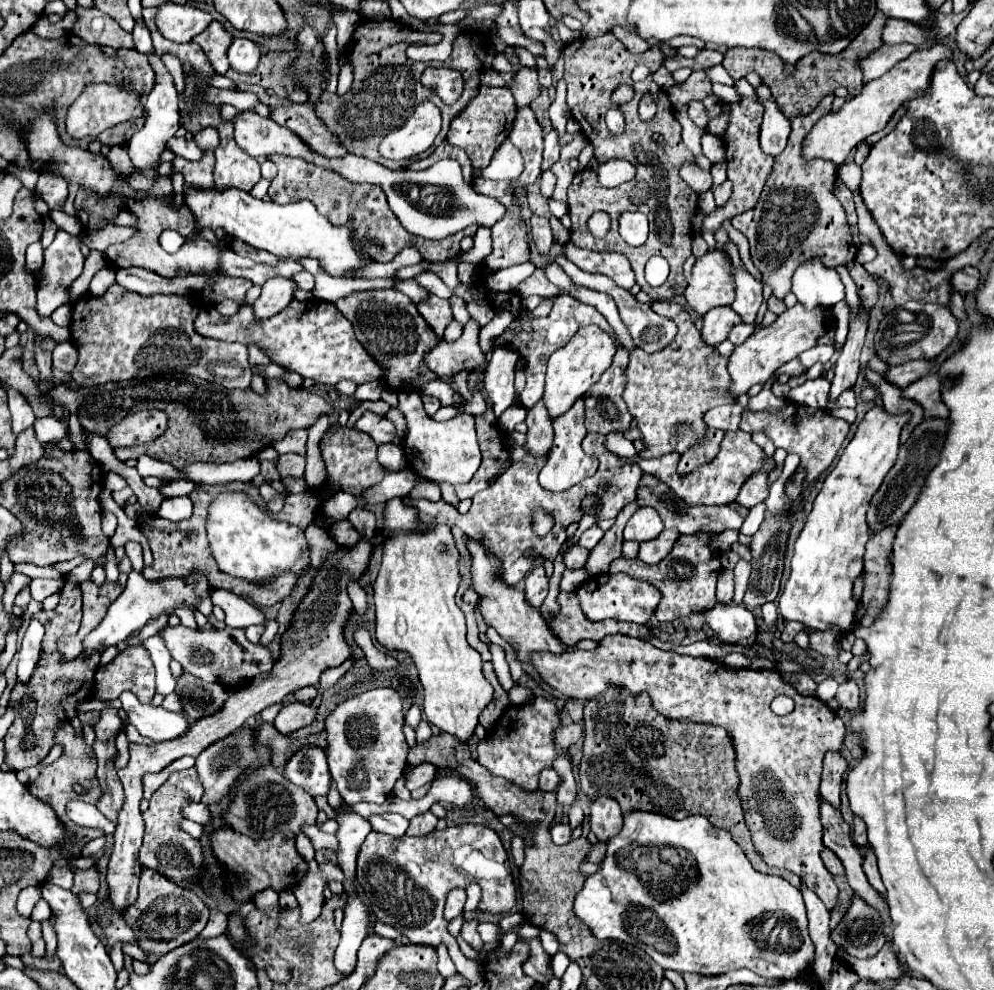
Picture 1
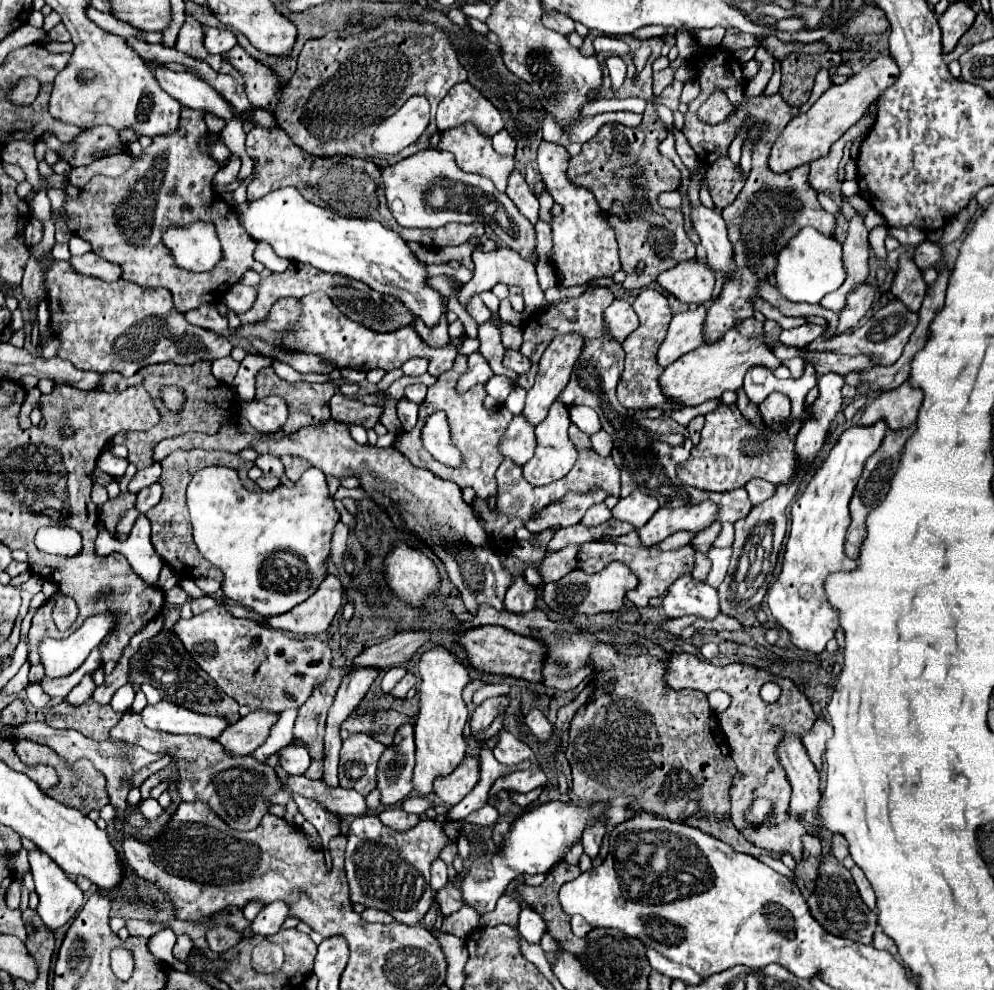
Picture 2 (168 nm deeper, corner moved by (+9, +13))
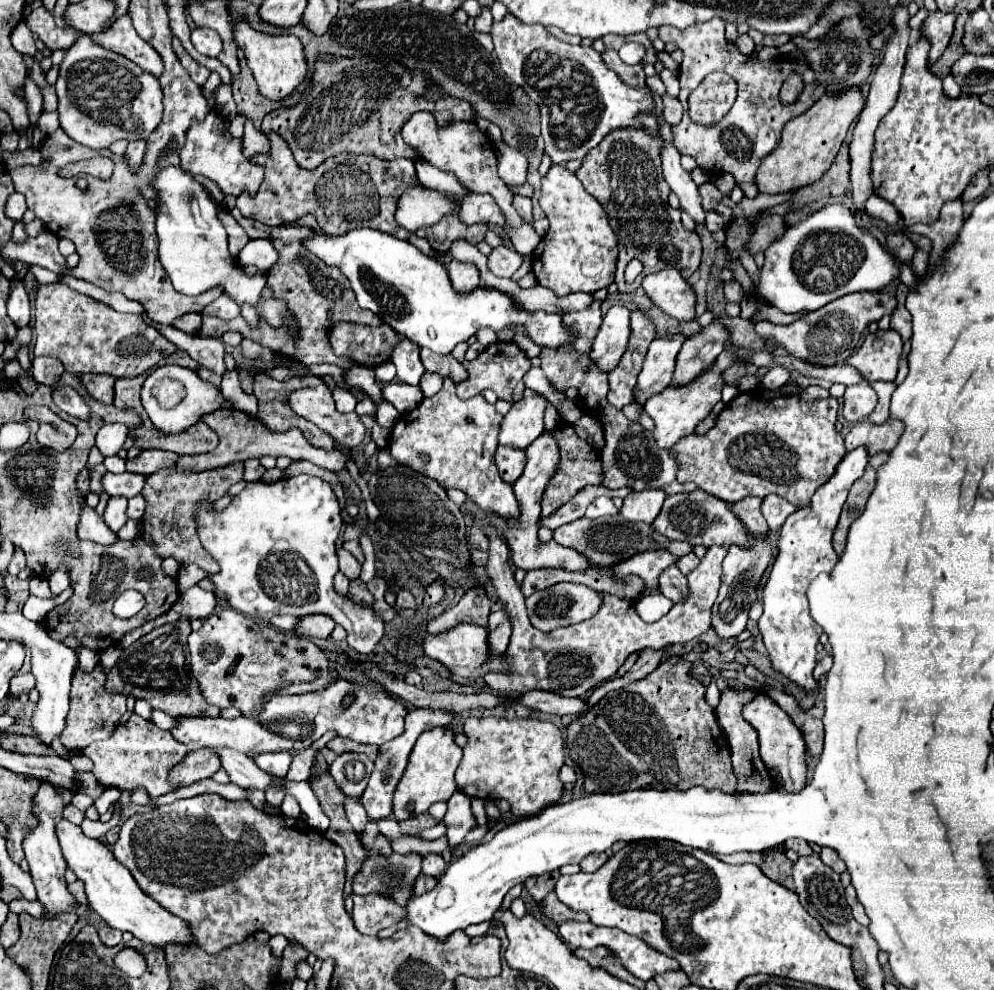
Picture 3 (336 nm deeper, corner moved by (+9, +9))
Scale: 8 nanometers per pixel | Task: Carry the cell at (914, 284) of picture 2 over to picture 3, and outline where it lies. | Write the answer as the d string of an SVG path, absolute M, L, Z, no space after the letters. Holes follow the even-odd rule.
M900 284L898 286L898 292L896 292L896 300L898 300L898 306L896 306L896 310L894 310L894 314L890 316L890 328L892 330L896 330L900 336L902 336L902 340L904 342L908 342L910 340L910 336L912 336L912 316L910 316L910 312L906 310L906 306L904 306L904 298L906 298L906 286L904 284Z

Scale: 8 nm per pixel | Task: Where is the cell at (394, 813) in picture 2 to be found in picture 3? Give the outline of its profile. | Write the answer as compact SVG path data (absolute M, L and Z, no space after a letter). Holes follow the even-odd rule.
M370 820L366 824L366 828L362 830L362 836L360 836L360 842L364 844L364 848L370 848L370 852L378 852L382 856L390 856L392 850L390 850L390 844L384 836L380 834L374 834L374 828L376 828L376 822Z

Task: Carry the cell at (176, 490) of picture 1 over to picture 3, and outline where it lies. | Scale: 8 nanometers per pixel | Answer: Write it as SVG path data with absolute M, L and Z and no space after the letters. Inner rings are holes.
M106 472L102 476L102 486L110 496L132 498L132 496L140 494L140 490L144 488L144 482L146 482L146 476L130 474L130 472L122 472L122 474Z

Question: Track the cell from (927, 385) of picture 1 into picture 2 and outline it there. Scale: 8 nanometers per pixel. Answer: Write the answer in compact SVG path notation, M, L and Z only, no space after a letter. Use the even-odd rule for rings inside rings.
M906 380L898 388L882 392L876 400L872 400L864 410L860 424L870 426L882 418L888 422L892 430L902 430L916 422L922 400L924 400L924 392L920 388L914 388Z

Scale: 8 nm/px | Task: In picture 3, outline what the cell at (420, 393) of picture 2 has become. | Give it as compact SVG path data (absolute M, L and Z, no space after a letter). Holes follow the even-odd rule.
M384 384L382 386L382 398L390 402L400 414L414 410L422 402L422 392L418 386L408 386L408 384Z

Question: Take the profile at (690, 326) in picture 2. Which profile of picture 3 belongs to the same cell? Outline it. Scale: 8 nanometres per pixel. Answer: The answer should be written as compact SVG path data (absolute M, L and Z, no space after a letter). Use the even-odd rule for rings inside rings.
M664 336L654 338L650 350L646 352L642 372L638 374L638 382L634 386L634 402L644 406L646 400L654 394L660 394L672 380L672 372L676 366L676 354L682 348L684 336Z

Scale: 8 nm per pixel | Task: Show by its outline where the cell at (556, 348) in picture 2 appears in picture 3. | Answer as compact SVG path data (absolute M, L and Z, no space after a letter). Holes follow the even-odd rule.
M540 394L512 404L510 412L500 424L498 444L526 450L544 432L542 418L546 404L546 398Z

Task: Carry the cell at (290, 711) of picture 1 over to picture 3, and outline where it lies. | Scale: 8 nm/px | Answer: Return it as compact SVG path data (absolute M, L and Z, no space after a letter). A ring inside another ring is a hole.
M212 748L186 752L182 762L178 766L174 766L172 772L168 774L170 786L172 788L190 786L190 784L194 784L198 780L210 778L216 770L220 770L220 762L218 762L218 756L214 754Z

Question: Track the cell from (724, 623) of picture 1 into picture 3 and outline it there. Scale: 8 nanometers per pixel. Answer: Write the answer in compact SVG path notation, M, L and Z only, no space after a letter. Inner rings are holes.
M676 566L666 568L666 572L662 572L662 576L658 578L658 592L672 602L682 600L686 596L686 576Z

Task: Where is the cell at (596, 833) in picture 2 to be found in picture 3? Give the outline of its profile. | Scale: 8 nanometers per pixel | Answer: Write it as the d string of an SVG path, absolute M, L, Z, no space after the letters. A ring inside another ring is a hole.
M590 854L580 862L580 868L582 868L582 872L596 872L606 860L608 860L606 854Z

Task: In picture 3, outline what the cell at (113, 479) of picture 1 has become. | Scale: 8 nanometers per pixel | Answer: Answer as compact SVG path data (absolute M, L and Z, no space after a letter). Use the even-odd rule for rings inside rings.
M108 456L108 458L104 458L104 466L106 466L108 472L114 472L114 474L120 474L120 472L126 470L124 468L124 460L120 456Z

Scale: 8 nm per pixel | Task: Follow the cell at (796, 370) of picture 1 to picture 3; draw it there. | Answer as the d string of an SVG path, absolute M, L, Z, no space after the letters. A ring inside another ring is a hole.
M878 330L876 334L868 334L860 352L856 352L854 356L850 356L846 362L850 366L854 366L864 380L868 382L876 382L876 380L884 380L884 382L892 382L896 378L898 372L898 360L900 360L900 352L902 352L902 338L898 336L898 332L894 330Z

